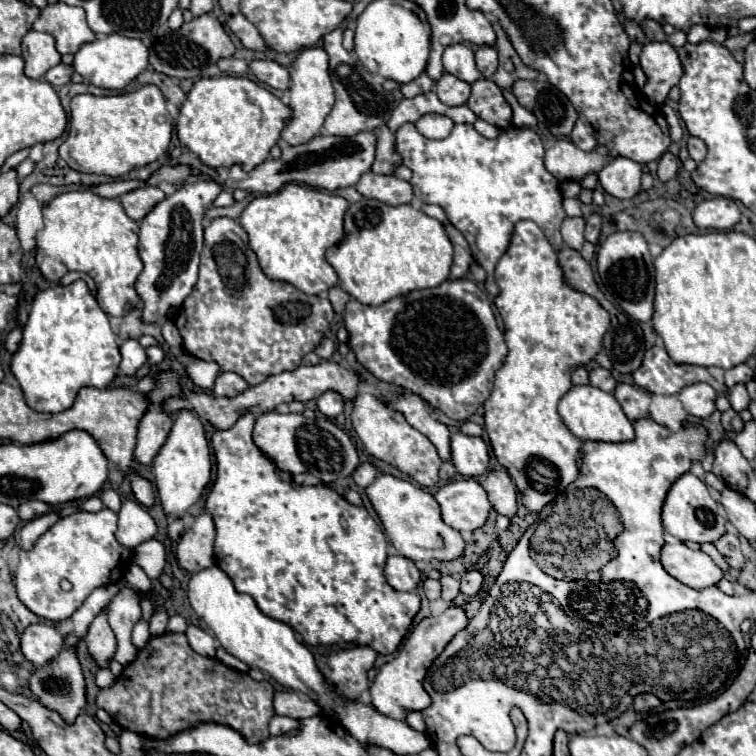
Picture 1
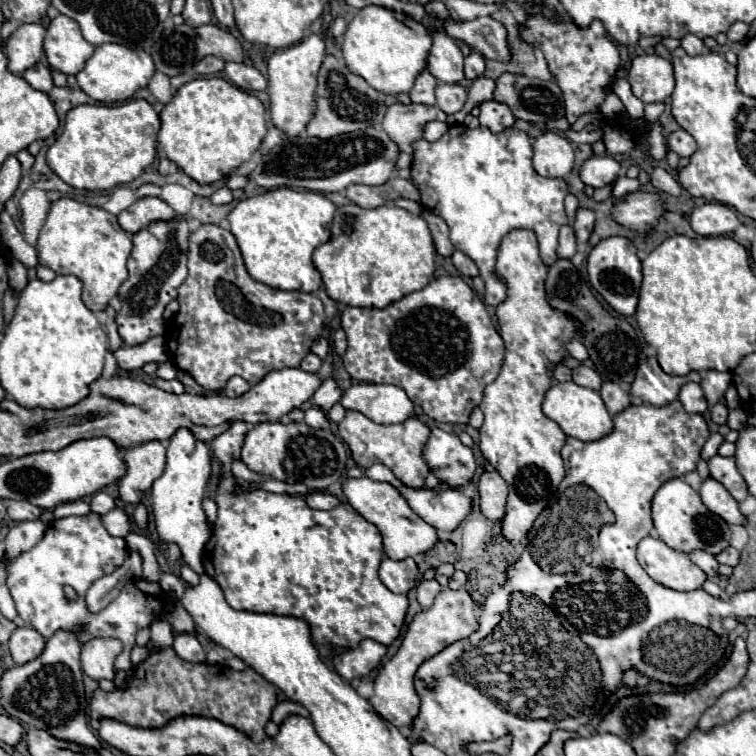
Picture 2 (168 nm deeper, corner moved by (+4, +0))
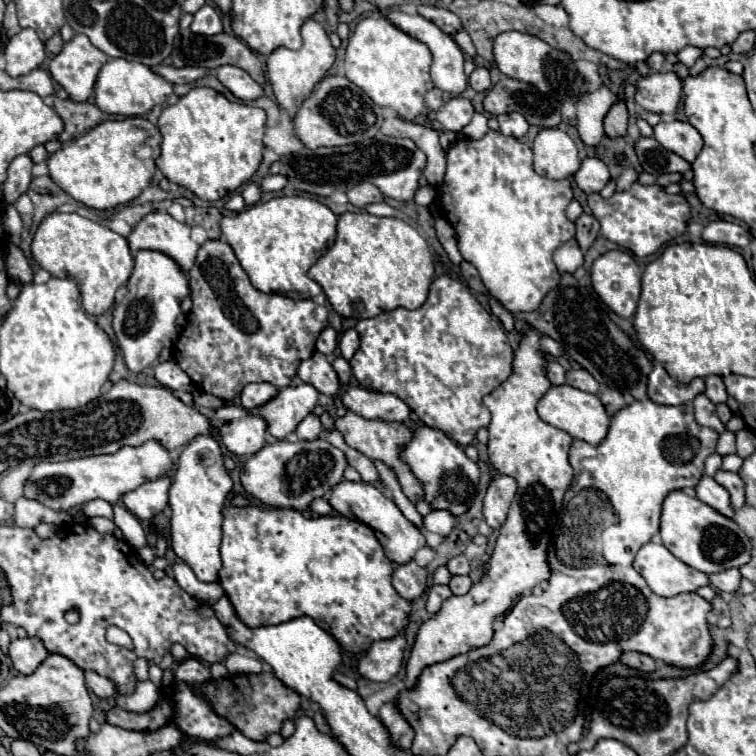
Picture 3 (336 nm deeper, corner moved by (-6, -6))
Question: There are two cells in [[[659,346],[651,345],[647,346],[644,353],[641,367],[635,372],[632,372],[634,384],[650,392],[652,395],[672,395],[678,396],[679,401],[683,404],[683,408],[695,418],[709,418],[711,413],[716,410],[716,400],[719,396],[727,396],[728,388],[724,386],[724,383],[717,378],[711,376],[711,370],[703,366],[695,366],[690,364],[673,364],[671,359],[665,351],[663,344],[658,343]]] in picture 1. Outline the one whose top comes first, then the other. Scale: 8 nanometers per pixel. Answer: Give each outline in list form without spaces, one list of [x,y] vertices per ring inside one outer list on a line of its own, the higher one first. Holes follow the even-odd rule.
[[[663,344],[658,345],[653,348],[651,345],[647,346],[641,367],[632,372],[634,384],[638,388],[652,395],[678,396],[685,386],[705,382],[711,385],[719,396],[728,395],[728,388],[719,378],[715,380],[707,367],[673,364]]]
[[[705,382],[689,384],[681,389],[678,395],[683,408],[695,418],[709,418],[716,410],[716,400],[718,394],[711,385]]]

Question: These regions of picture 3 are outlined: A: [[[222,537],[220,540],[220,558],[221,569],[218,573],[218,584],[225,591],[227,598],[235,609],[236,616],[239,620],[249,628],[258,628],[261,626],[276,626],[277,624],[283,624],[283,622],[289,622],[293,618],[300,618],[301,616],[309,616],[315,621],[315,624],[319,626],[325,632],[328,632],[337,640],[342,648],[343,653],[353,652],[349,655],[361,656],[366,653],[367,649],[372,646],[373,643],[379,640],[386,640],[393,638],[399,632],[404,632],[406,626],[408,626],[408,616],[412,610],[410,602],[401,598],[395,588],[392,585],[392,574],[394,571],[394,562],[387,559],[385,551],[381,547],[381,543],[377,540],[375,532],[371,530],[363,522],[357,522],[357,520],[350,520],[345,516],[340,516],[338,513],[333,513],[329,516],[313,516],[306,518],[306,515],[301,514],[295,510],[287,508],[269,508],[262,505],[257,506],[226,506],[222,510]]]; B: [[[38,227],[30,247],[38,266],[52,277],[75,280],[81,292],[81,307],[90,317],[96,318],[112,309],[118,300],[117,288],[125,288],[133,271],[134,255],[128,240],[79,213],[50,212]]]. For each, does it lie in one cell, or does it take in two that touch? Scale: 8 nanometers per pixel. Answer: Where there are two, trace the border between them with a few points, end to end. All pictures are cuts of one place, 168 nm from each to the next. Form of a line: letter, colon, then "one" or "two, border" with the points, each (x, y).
A: one
B: one

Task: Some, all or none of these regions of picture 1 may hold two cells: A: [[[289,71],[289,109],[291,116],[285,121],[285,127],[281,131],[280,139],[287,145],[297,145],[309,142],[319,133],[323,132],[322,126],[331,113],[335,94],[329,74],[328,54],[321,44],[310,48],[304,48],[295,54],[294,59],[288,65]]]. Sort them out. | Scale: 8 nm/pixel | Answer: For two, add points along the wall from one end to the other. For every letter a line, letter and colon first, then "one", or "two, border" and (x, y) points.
A: one

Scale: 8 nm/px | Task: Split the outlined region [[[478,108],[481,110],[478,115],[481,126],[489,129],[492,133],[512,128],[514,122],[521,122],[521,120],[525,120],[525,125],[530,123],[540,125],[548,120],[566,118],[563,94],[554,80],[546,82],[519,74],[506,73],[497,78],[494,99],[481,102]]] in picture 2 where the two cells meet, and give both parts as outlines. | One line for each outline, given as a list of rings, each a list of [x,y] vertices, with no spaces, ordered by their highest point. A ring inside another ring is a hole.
[[[502,74],[496,80],[494,99],[496,102],[502,102],[509,106],[516,120],[519,122],[525,120],[525,125],[530,123],[540,125],[548,120],[566,118],[563,94],[554,80],[547,80],[546,82],[545,80],[537,80],[537,78],[528,78],[525,75]]]
[[[495,99],[481,102],[478,108],[481,110],[478,115],[481,126],[489,129],[492,133],[499,133],[507,128],[512,128],[514,122],[518,122],[509,106],[502,102],[496,102]]]

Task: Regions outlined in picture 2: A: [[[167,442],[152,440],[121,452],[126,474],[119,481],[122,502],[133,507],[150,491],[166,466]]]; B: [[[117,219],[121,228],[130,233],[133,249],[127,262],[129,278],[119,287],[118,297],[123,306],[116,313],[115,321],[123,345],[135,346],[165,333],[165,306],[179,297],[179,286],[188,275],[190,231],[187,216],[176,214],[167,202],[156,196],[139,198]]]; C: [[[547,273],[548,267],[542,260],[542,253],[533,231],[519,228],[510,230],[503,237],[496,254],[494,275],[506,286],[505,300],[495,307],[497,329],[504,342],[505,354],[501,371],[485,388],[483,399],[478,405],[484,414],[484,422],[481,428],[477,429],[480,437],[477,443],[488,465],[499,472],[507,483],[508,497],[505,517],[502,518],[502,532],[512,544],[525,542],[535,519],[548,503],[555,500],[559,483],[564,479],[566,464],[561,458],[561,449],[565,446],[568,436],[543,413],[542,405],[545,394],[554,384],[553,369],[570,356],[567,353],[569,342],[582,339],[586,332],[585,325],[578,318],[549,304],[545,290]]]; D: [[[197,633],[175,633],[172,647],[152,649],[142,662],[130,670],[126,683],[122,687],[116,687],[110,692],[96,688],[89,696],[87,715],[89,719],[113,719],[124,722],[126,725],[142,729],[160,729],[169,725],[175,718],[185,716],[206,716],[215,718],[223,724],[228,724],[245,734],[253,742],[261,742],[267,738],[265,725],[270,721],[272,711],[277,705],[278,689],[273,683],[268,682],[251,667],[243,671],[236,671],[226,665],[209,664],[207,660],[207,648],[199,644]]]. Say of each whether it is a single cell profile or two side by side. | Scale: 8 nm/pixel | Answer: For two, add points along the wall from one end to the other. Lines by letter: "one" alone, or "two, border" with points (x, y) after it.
A: one
B: two, border (177, 215), (168, 219), (150, 221), (131, 236)
C: one
D: two, border (173, 647), (175, 652), (187, 661), (205, 662)

